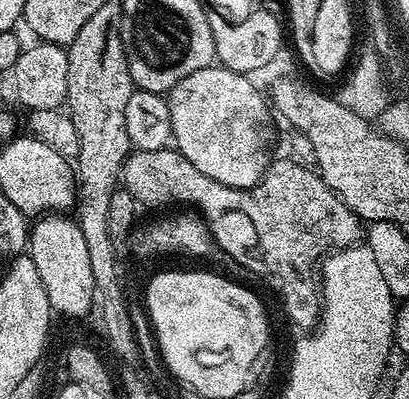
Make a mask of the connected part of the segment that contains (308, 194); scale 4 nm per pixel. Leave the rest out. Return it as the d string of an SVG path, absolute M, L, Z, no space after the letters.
M171 146L163 147L157 151L137 151L133 150L124 162L122 172L122 183L130 194L136 199L137 204L148 207L168 207L164 209L172 209L175 203L189 203L192 207L197 207L199 214L210 224L212 237L216 241L217 248L222 252L225 251L230 258L236 263L241 263L248 271L253 271L256 275L261 275L274 290L280 294L280 299L284 302L284 311L292 318L292 323L296 327L308 327L304 329L315 328L320 322L320 313L322 310L322 287L318 282L318 268L321 266L322 260L331 255L333 251L341 251L344 247L354 247L361 242L362 239L362 220L354 214L349 207L343 203L338 197L338 193L334 193L334 189L330 189L330 185L326 185L326 181L311 166L303 167L300 163L295 163L292 159L273 158L268 167L268 171L261 177L257 183L250 188L231 188L230 185L224 185L219 181L214 181L208 177L206 173L196 169L194 165L187 160L186 157L180 155L178 150Z

